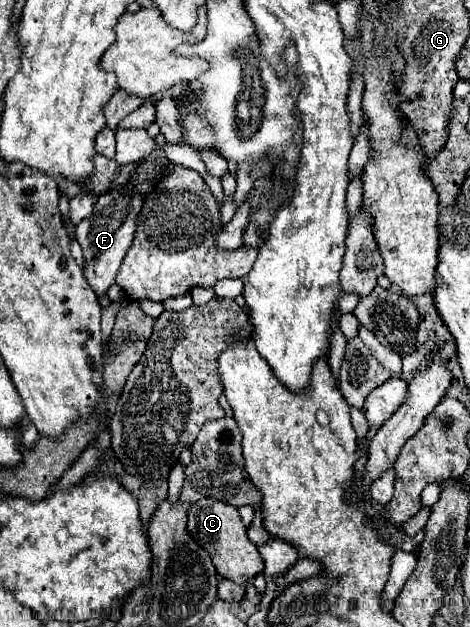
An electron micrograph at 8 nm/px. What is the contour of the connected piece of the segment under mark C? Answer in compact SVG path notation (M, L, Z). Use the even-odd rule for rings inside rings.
M199 499L187 511L187 527L189 527L189 535L195 537L195 541L203 549L207 549L209 557L213 557L211 561L219 577L229 579L237 585L245 585L249 579L257 577L263 571L265 565L257 551L257 545L249 541L247 529L239 517L239 511L233 505L215 499Z

